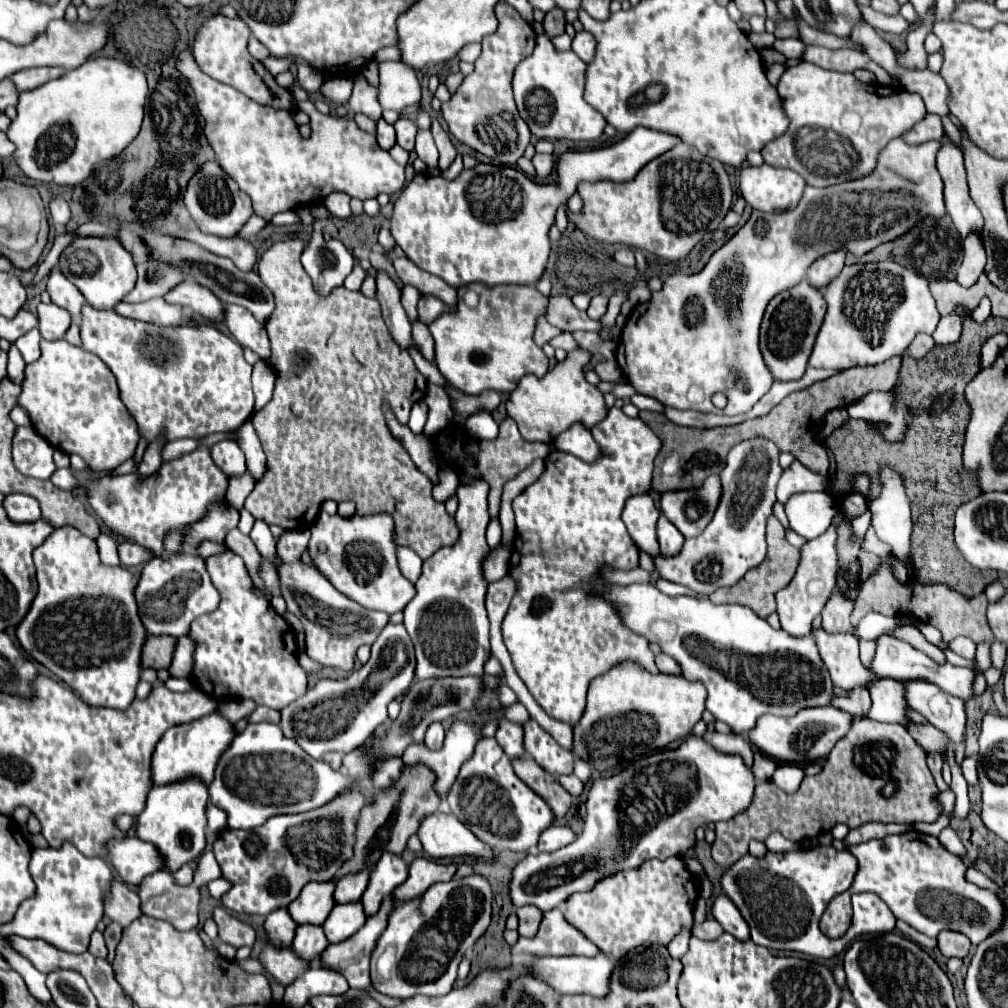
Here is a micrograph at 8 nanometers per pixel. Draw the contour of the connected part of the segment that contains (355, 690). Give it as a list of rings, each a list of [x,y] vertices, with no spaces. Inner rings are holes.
[[[386,625],[372,645],[372,657],[348,679],[320,679],[304,697],[282,709],[282,731],[294,737],[310,757],[320,759],[326,751],[350,753],[362,745],[382,721],[388,719],[388,703],[406,693],[414,679],[414,645],[404,625]]]

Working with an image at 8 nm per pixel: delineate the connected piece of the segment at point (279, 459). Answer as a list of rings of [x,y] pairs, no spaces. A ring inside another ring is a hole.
[[[300,239],[280,241],[266,249],[258,263],[258,273],[262,281],[270,285],[276,299],[276,309],[266,321],[266,329],[272,343],[270,365],[276,369],[278,379],[272,401],[254,415],[254,427],[268,457],[268,471],[248,495],[244,507],[256,519],[264,519],[268,525],[274,523],[284,531],[290,531],[310,529],[314,515],[326,499],[334,499],[338,503],[352,499],[356,501],[358,513],[388,511],[396,523],[398,545],[412,549],[422,560],[428,559],[440,547],[454,545],[460,529],[456,519],[448,515],[444,503],[432,497],[430,479],[418,471],[404,447],[392,437],[380,411],[382,401],[388,401],[396,419],[406,425],[410,407],[424,397],[428,381],[416,365],[412,365],[410,353],[402,353],[402,349],[390,341],[390,331],[386,329],[382,309],[376,299],[368,299],[362,293],[348,291],[344,287],[334,289],[330,297],[318,297],[318,293],[314,293],[310,277],[300,263],[302,249],[304,243]],[[294,349],[310,353],[310,365],[306,365],[302,373],[290,373],[290,357],[294,355]]]

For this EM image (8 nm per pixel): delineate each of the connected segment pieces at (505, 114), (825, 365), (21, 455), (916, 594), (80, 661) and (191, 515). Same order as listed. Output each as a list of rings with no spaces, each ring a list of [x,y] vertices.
[[[504,1],[496,5],[496,17],[500,25],[496,33],[482,39],[482,53],[474,63],[474,73],[464,77],[462,85],[448,103],[442,103],[442,115],[448,123],[448,131],[460,143],[514,167],[530,143],[530,129],[522,117],[518,117],[512,97],[512,75],[516,65],[534,51],[536,33],[532,25],[528,25],[518,11]]]
[[[896,261],[846,265],[842,273],[826,285],[824,297],[828,303],[828,313],[824,317],[808,361],[812,367],[818,369],[850,369],[858,365],[882,363],[894,355],[904,353],[916,333],[932,333],[940,321],[934,297],[928,291],[928,279],[922,273],[902,267]]]
[[[18,427],[12,439],[12,457],[22,475],[50,479],[56,471],[52,459],[54,447],[32,427]]]
[[[882,551],[880,557],[880,567],[876,573],[872,573],[860,587],[860,593],[856,597],[854,611],[850,615],[850,621],[858,625],[858,621],[868,613],[868,611],[878,611],[882,615],[906,615],[906,617],[916,617],[922,623],[930,623],[942,631],[944,641],[952,641],[958,635],[970,637],[974,643],[994,643],[992,629],[986,621],[986,607],[988,599],[984,593],[976,597],[964,597],[962,593],[936,583],[936,585],[920,585],[914,577],[910,577],[906,583],[900,583],[892,575],[892,551]]]
[[[70,525],[54,529],[54,533],[34,551],[34,565],[40,587],[28,615],[16,629],[20,645],[72,689],[76,689],[78,681],[78,695],[88,705],[126,709],[134,701],[134,689],[142,671],[142,645],[148,637],[134,599],[138,577],[130,569],[104,565],[98,557],[96,541]]]
[[[206,445],[198,447],[192,453],[182,455],[170,463],[164,463],[158,475],[148,477],[144,483],[136,485],[138,477],[134,473],[122,477],[102,477],[88,485],[88,501],[92,511],[112,527],[112,533],[130,539],[158,557],[162,553],[162,537],[168,529],[186,527],[194,521],[202,519],[206,513],[206,505],[218,497],[222,497],[228,489],[226,475],[214,465],[210,457],[210,449]]]

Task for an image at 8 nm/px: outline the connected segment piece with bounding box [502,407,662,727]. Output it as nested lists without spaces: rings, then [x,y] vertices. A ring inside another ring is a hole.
[[[612,407],[608,415],[590,431],[602,447],[602,457],[596,463],[588,465],[570,453],[554,449],[544,459],[546,469],[542,477],[538,477],[538,481],[534,481],[514,499],[518,539],[514,539],[510,573],[518,577],[518,597],[514,597],[514,605],[510,605],[502,621],[504,645],[512,657],[516,673],[526,683],[536,703],[552,719],[564,721],[570,727],[576,727],[584,713],[590,681],[606,673],[614,665],[622,661],[634,661],[646,671],[658,673],[654,665],[654,653],[648,649],[648,641],[644,637],[638,637],[636,633],[630,633],[630,629],[622,629],[622,625],[618,625],[618,613],[614,613],[614,609],[610,609],[606,601],[598,601],[598,589],[602,589],[604,579],[596,579],[594,597],[588,597],[588,587],[590,577],[594,573],[600,573],[602,565],[612,565],[616,569],[632,569],[634,565],[638,565],[638,547],[626,533],[620,515],[626,497],[650,491],[652,463],[662,443],[644,421],[624,415],[624,411],[618,407]],[[568,573],[574,573],[576,579],[566,577]]]

